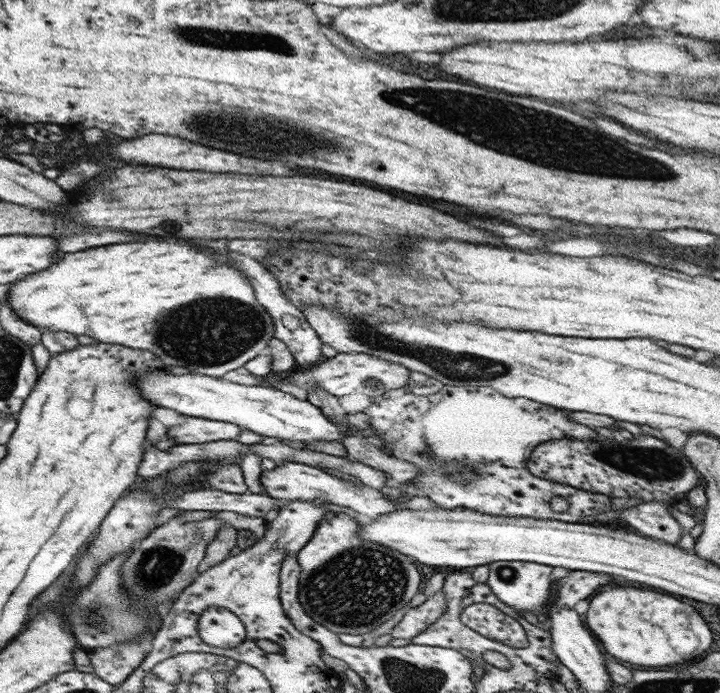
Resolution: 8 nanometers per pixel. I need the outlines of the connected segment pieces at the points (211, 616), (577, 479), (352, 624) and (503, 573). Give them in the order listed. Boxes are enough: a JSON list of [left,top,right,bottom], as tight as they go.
[[196,606,246,647],[527,435,702,506],[295,512,421,636],[484,561,552,614]]

